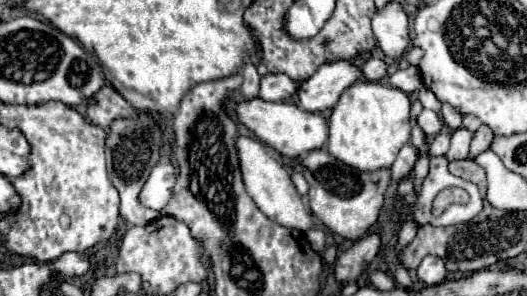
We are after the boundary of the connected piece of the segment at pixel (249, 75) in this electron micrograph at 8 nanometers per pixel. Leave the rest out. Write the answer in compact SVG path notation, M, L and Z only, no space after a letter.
M245 64L243 70L241 70L241 76L243 76L243 86L241 86L241 94L245 100L253 100L257 98L259 94L259 74L257 74L257 68L253 64Z

